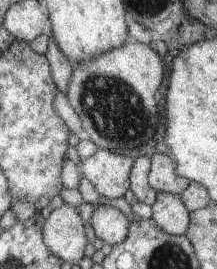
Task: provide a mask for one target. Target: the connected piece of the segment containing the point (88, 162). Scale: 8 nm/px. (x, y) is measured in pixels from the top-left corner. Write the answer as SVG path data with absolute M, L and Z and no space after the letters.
M99 149L88 159L82 160L80 166L82 176L91 181L100 195L104 195L108 199L118 199L118 197L124 197L124 193L128 191L128 173L133 168L132 163L135 163L135 161L132 161L126 155L120 155L116 151Z

